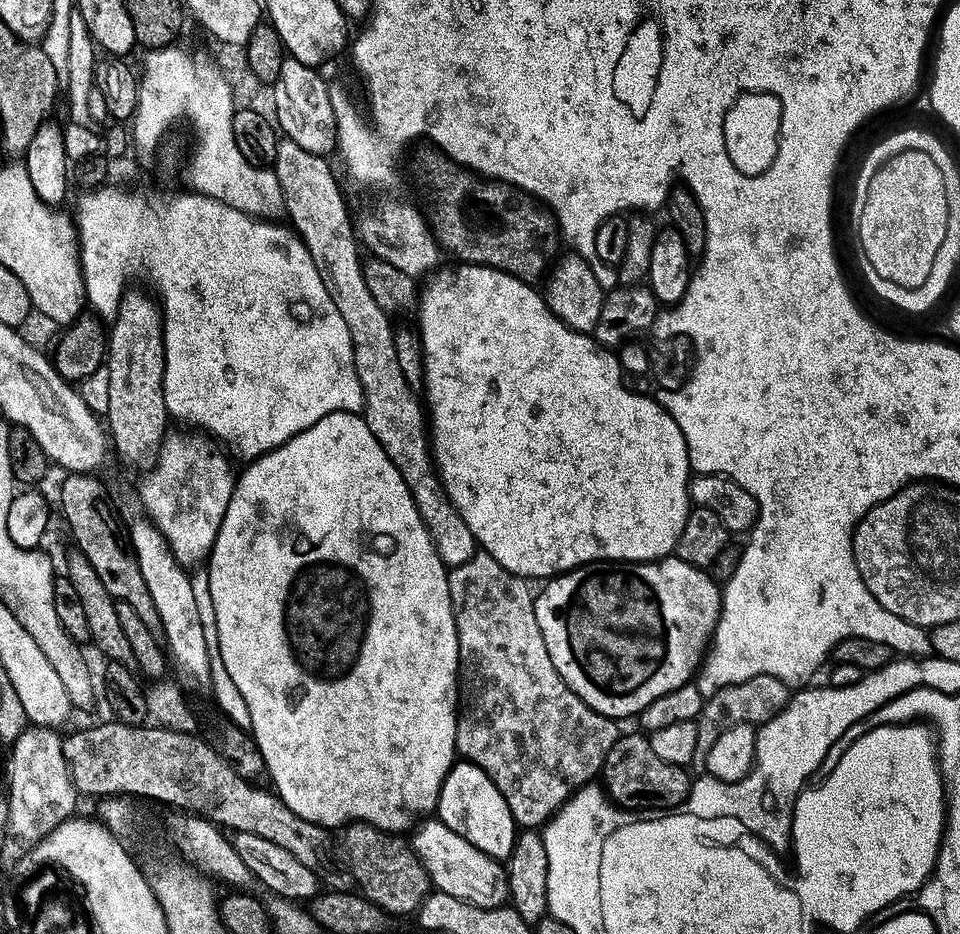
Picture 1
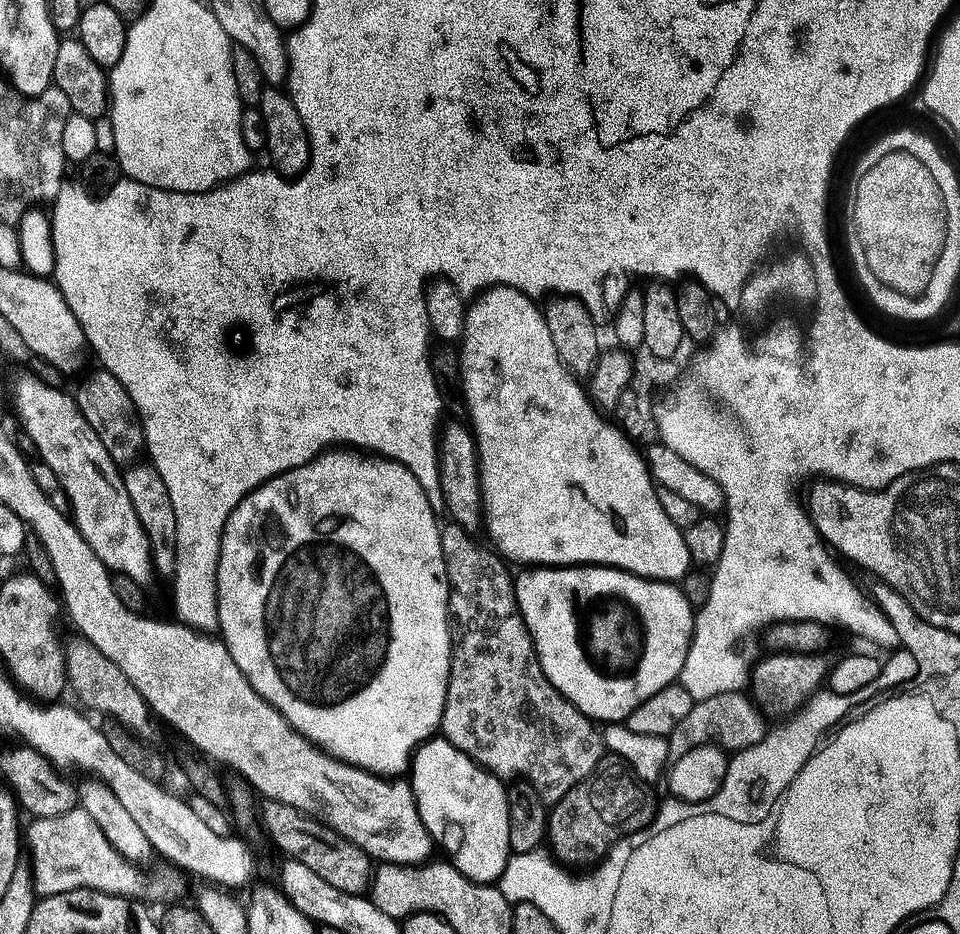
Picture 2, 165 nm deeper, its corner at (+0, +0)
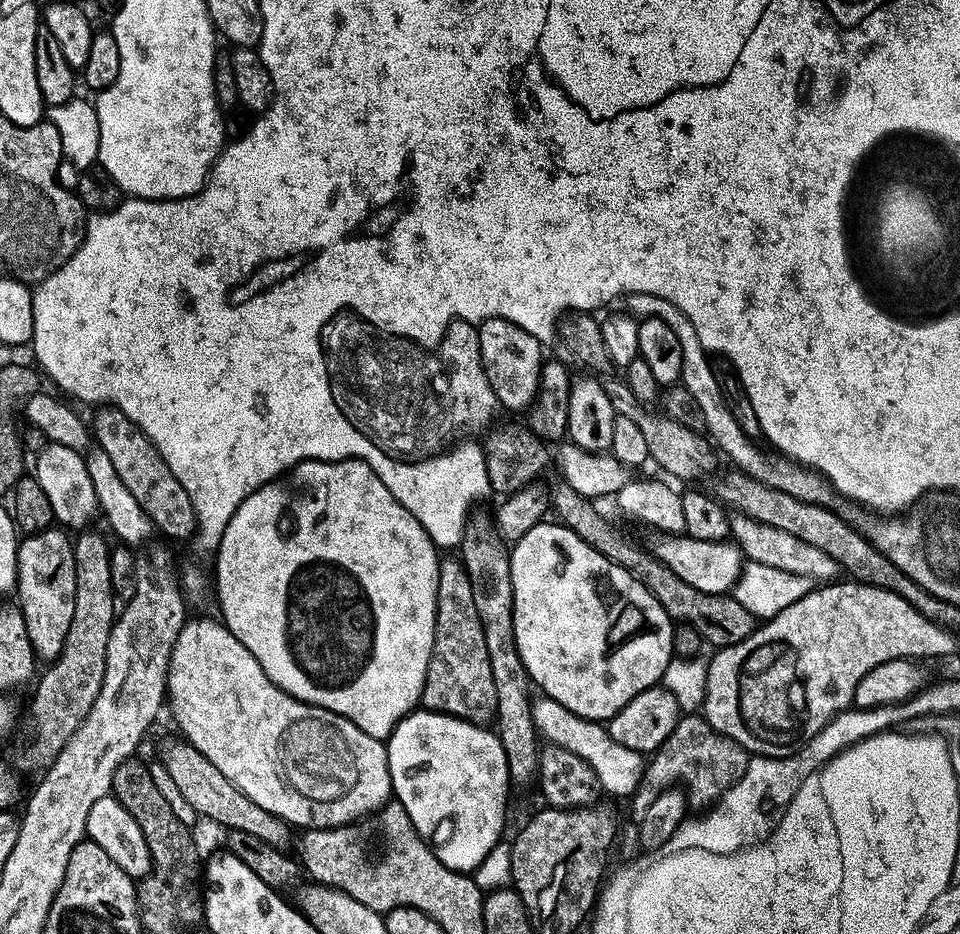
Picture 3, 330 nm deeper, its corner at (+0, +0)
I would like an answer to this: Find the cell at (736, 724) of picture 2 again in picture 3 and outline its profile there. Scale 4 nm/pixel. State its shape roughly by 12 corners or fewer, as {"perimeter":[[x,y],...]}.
{"perimeter":[[703,715],[681,717],[651,757],[633,801],[643,815],[681,787],[711,809],[751,755]]}

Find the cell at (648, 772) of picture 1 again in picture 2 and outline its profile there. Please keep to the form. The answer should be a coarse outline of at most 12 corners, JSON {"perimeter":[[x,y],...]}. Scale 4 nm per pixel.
{"perimeter":[[609,755],[548,817],[561,865],[648,832],[658,800]]}

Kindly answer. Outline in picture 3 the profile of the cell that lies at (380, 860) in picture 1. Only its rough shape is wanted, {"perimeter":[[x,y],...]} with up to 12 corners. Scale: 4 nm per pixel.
{"perimeter":[[183,738],[163,766],[196,811],[224,830],[290,849],[290,825],[250,802]]}

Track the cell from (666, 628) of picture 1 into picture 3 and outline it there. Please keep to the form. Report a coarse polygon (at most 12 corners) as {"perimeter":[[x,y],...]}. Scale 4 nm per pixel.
{"perimeter":[[563,524],[511,549],[531,683],[597,722],[657,687],[678,628]]}

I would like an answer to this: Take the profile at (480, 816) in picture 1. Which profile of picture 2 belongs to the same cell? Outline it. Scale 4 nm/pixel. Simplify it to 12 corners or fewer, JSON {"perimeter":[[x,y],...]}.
{"perimeter":[[443,738],[410,783],[432,843],[495,885],[513,855],[505,781]]}

